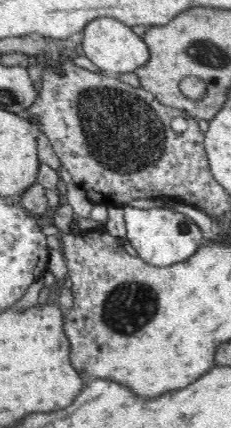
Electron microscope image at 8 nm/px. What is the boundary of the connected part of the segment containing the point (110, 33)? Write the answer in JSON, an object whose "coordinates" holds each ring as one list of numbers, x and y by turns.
{"coordinates":[[95,18,85,28,85,54,91,62,95,62,103,72,109,76,121,76,121,74,135,74,135,70,143,68,149,62,149,50,147,44,137,36,137,32,129,26,125,26,119,20,113,18]]}

